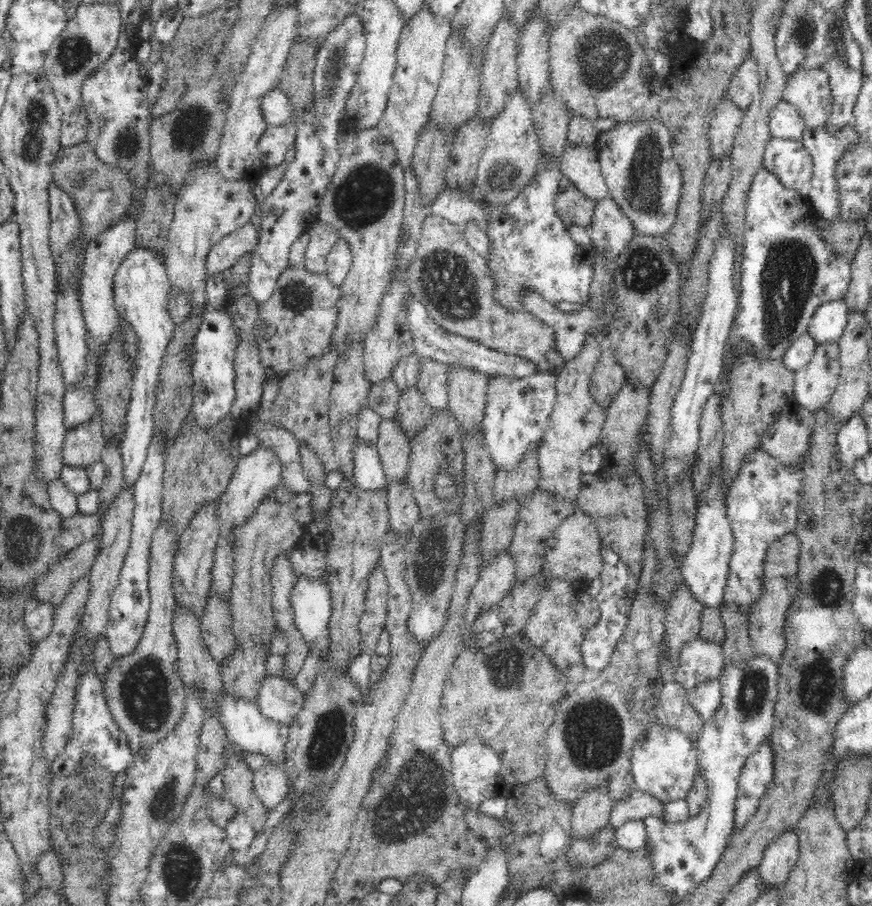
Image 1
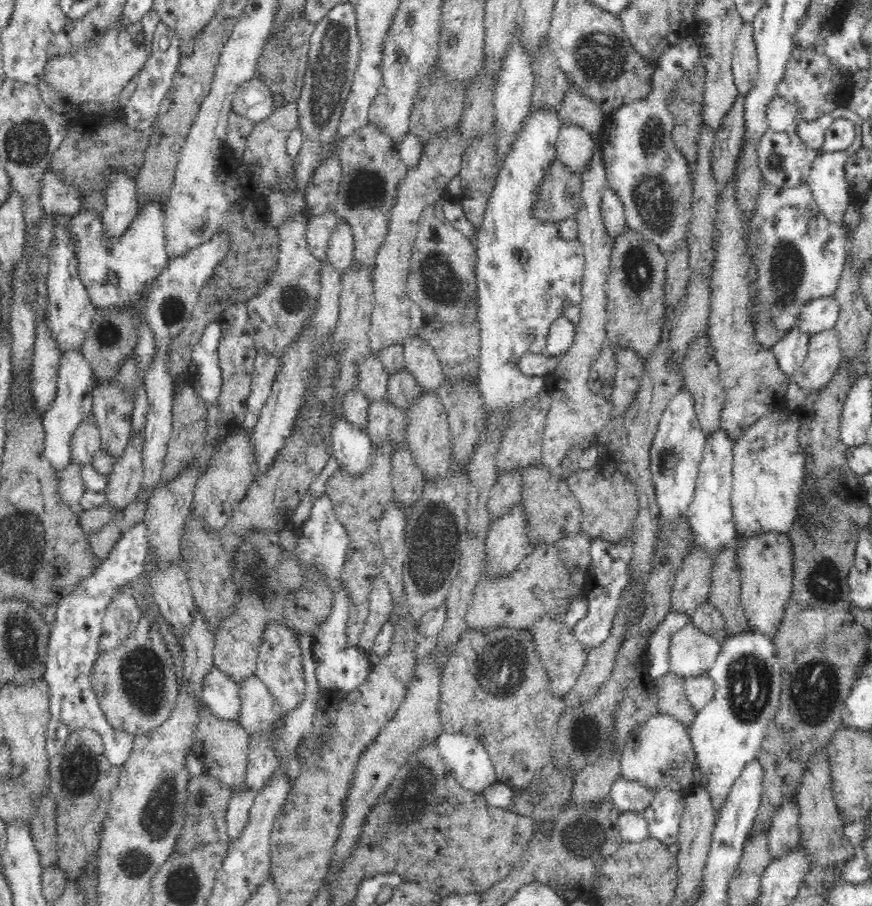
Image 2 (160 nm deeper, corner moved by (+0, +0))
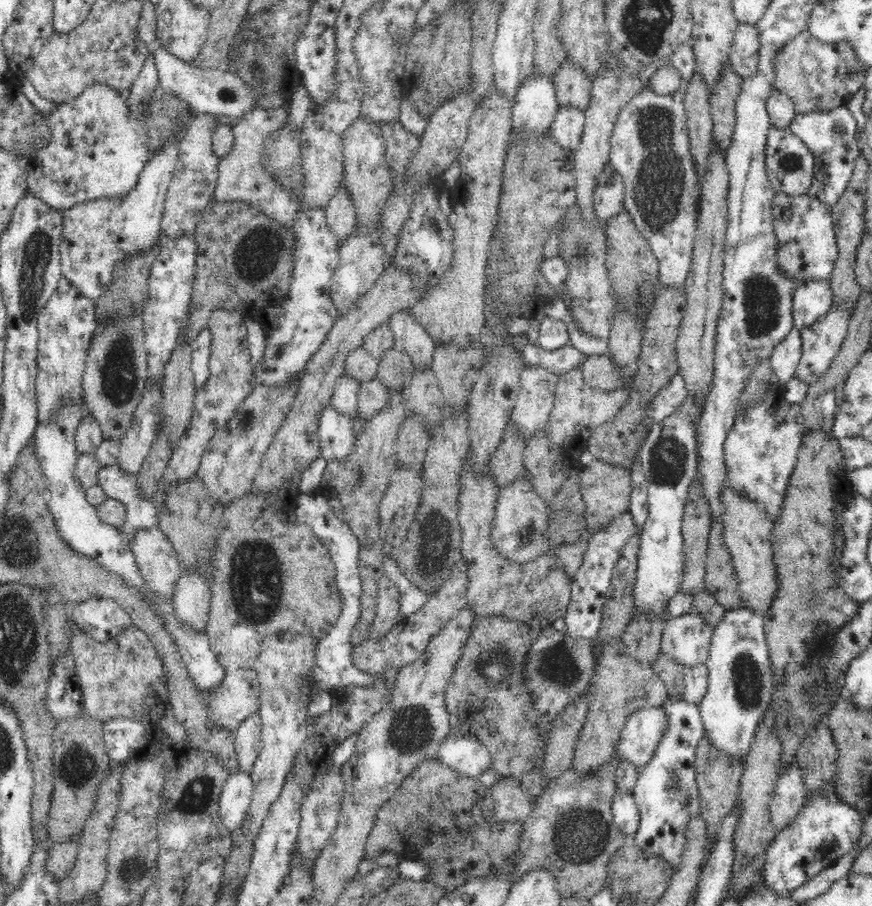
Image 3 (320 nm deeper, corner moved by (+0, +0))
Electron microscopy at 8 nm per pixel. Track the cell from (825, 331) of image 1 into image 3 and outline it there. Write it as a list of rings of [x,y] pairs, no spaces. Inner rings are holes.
[[[806,280],[793,295],[794,328],[802,330],[824,318],[834,302],[831,280]]]

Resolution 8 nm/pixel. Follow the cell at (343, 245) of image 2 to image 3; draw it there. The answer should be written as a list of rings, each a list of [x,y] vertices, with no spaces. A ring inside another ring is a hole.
[[[344,179],[341,180],[337,193],[325,206],[325,215],[330,229],[337,235],[339,244],[352,234],[352,229],[357,226],[354,203],[350,199],[350,193],[346,189]]]

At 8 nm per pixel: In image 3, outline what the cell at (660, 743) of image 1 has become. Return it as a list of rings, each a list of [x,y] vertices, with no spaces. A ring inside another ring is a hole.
[[[661,706],[634,710],[620,734],[619,759],[628,760],[641,770],[652,760],[666,728],[668,715]]]

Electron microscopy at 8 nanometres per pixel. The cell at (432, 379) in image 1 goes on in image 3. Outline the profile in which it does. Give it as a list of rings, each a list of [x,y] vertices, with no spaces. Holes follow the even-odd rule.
[[[402,310],[389,317],[395,344],[410,355],[415,368],[428,368],[433,363],[435,342],[428,331],[418,323],[411,310]]]

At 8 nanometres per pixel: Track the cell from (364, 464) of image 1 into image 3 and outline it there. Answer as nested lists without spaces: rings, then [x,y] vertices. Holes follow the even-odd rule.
[[[332,406],[319,412],[317,435],[321,456],[329,462],[346,459],[356,440],[356,434],[352,432],[351,417]]]

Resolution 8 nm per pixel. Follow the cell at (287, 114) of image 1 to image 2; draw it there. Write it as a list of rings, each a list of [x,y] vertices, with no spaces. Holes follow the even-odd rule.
[[[255,76],[238,86],[231,106],[236,114],[256,123],[267,119],[275,108],[269,87]]]

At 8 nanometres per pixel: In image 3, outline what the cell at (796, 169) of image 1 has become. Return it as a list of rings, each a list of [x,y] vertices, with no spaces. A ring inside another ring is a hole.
[[[772,125],[767,136],[765,150],[765,171],[770,186],[778,194],[804,196],[809,194],[815,174],[814,153],[789,128],[778,128]]]

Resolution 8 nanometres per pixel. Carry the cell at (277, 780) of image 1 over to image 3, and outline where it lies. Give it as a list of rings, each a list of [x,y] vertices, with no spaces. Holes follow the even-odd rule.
[[[254,713],[252,716],[246,717],[246,720],[234,731],[234,734],[236,736],[234,747],[236,747],[240,768],[252,774],[254,764],[256,764],[263,747],[261,744],[262,720],[259,714]]]

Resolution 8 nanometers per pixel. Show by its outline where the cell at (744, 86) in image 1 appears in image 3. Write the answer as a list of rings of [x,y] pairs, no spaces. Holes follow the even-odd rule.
[[[739,24],[735,28],[734,40],[730,47],[729,60],[732,69],[744,80],[756,72],[760,62],[760,38],[757,26],[752,24]]]

